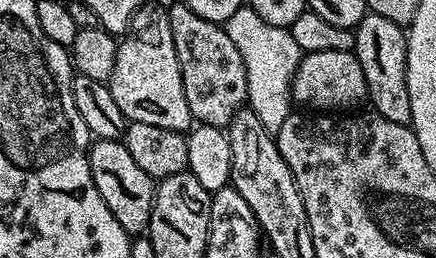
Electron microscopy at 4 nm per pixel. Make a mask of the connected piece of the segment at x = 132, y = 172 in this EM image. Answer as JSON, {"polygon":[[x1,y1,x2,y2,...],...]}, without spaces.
{"polygon":[[96,139,88,148,88,164,94,185,106,201,106,209,114,213,118,225,130,237,140,237,147,232,152,216,152,206,156,200,156,183,130,157,130,149,118,139]]}

